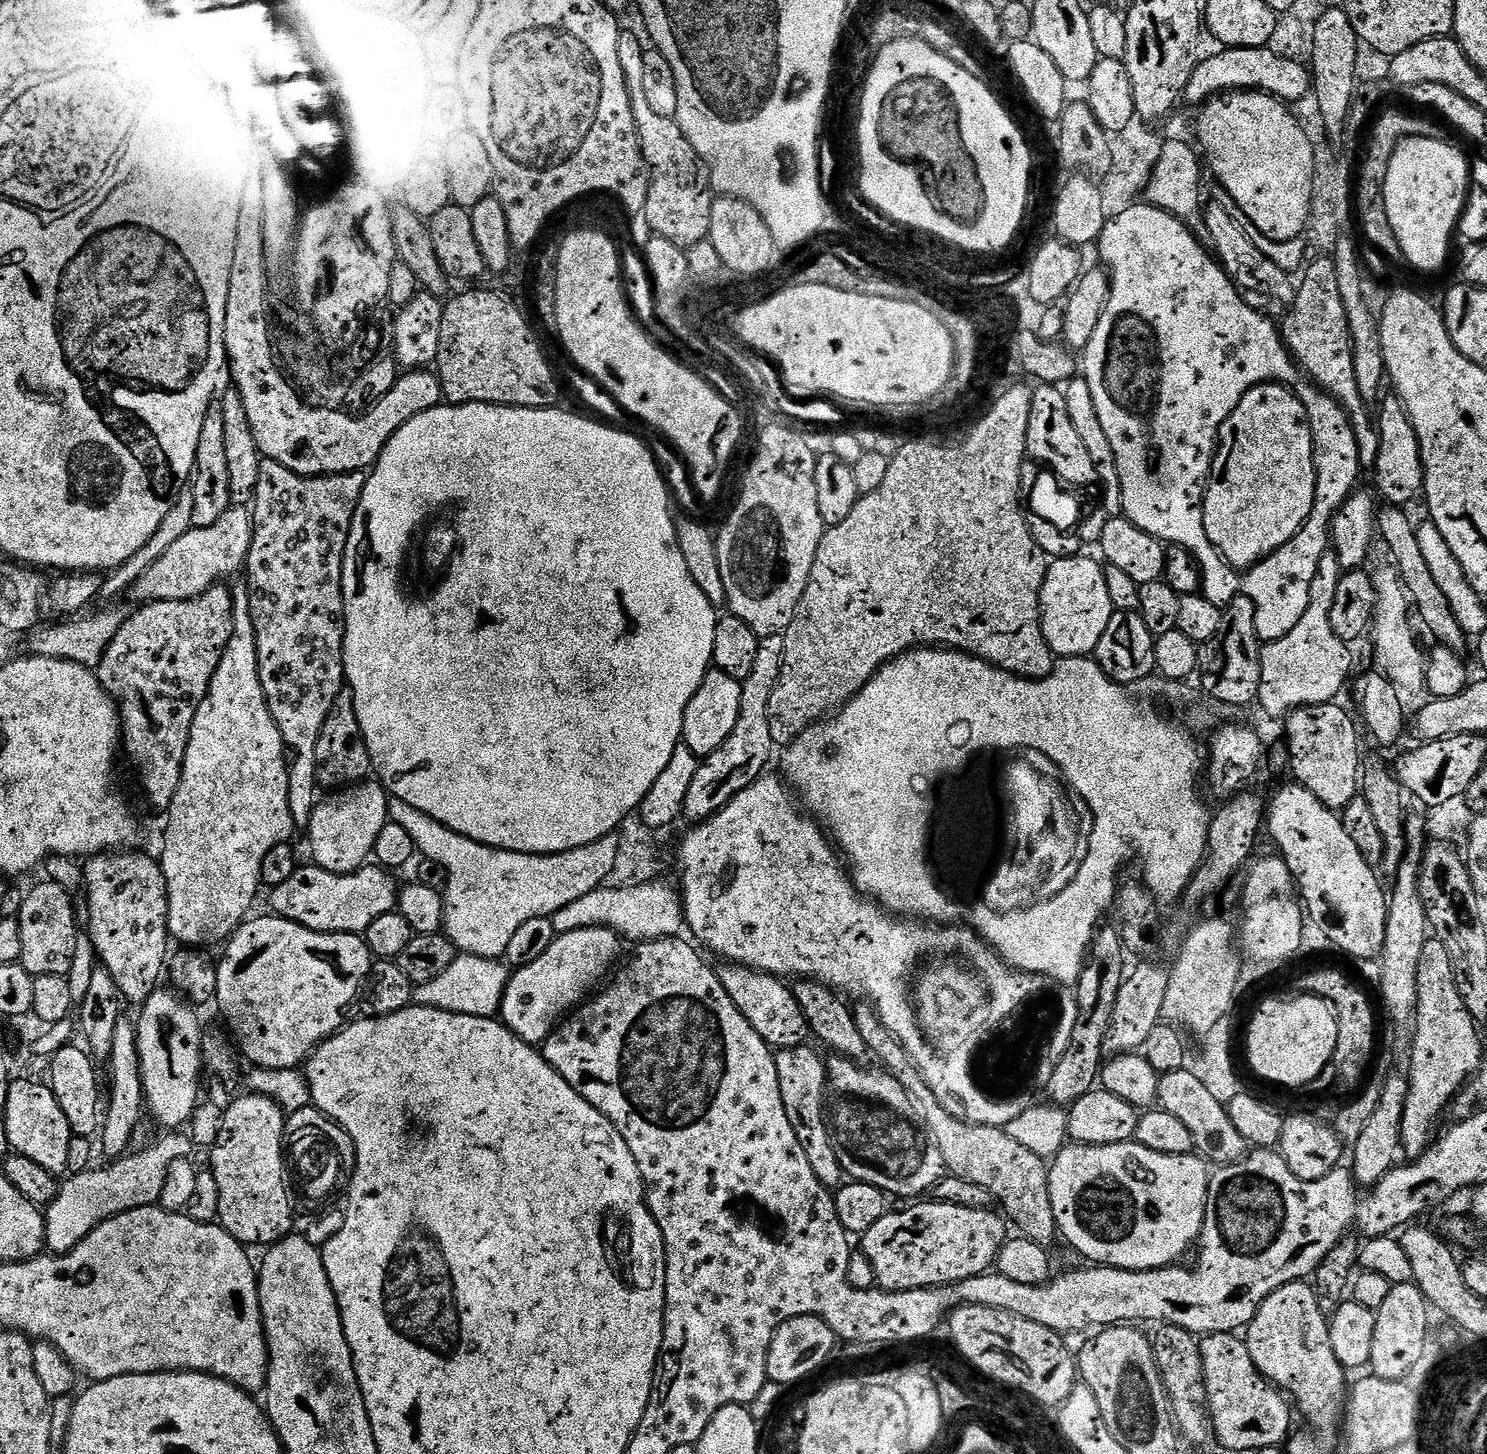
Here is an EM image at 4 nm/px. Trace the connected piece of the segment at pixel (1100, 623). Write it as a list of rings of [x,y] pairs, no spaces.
[[[1068,556],[1065,560],[1053,559],[1048,565],[1042,593],[1042,626],[1052,653],[1056,656],[1067,653],[1068,646],[1072,646],[1073,653],[1091,657],[1102,634],[1106,634],[1106,626],[1110,626],[1114,609],[1110,602],[1110,590],[1106,590],[1104,568],[1101,561],[1097,560]]]

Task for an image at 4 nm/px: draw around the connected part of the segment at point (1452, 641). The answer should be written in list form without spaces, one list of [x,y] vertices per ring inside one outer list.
[[[1382,520],[1377,521],[1377,531],[1380,538],[1384,538],[1391,554],[1394,556],[1393,563],[1400,574],[1405,591],[1408,593],[1413,602],[1415,611],[1429,632],[1435,637],[1434,640],[1452,649],[1455,652],[1463,653],[1465,651],[1468,637],[1459,626],[1451,608],[1448,599],[1436,585],[1426,561],[1420,551],[1416,536],[1415,525],[1408,520]]]

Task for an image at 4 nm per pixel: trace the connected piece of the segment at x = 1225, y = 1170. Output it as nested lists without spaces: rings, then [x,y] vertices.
[[[1252,1150],[1245,1155],[1244,1159],[1234,1162],[1233,1164],[1225,1164],[1217,1167],[1211,1173],[1208,1181],[1208,1197],[1205,1202],[1205,1225],[1201,1233],[1200,1261],[1196,1264],[1196,1269],[1191,1272],[1188,1268],[1180,1268],[1181,1266],[1169,1266],[1166,1268],[1154,1268],[1143,1272],[1134,1272],[1131,1268],[1109,1268],[1107,1266],[1084,1266],[1088,1268],[1076,1268],[1073,1272],[1064,1272],[1061,1276],[1053,1275],[1051,1278],[1044,1281],[1042,1284],[1023,1284],[1022,1282],[1009,1281],[1009,1289],[1016,1291],[1016,1294],[1007,1294],[1004,1290],[992,1289],[990,1294],[981,1296],[980,1302],[991,1308],[998,1310],[1006,1310],[1010,1314],[1018,1314],[1020,1319],[1025,1322],[1038,1322],[1038,1326],[1046,1326],[1050,1330],[1061,1334],[1069,1334],[1068,1332],[1084,1332],[1091,1324],[1095,1326],[1115,1326],[1125,1322],[1140,1322],[1136,1320],[1153,1320],[1153,1325],[1173,1324],[1174,1326],[1182,1326],[1182,1330],[1195,1334],[1197,1337],[1205,1338],[1213,1336],[1216,1333],[1235,1333],[1238,1329],[1247,1329],[1248,1323],[1254,1318],[1254,1314],[1262,1306],[1262,1302],[1266,1302],[1266,1298],[1270,1298],[1270,1294],[1274,1294],[1274,1290],[1278,1290],[1284,1284],[1289,1284],[1295,1280],[1307,1281],[1309,1277],[1315,1273],[1319,1264],[1324,1262],[1326,1254],[1330,1254],[1334,1250],[1334,1246],[1349,1235],[1352,1223],[1356,1220],[1356,1215],[1360,1212],[1360,1196],[1358,1193],[1358,1185],[1353,1179],[1353,1173],[1344,1166],[1337,1166],[1328,1172],[1324,1177],[1314,1181],[1302,1181],[1291,1172],[1290,1166],[1284,1161],[1283,1156],[1276,1150]]]

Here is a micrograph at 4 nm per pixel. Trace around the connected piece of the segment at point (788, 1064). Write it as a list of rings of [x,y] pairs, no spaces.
[[[812,1046],[782,1048],[775,1053],[775,1058],[782,1102],[798,1134],[798,1142],[802,1142],[802,1150],[806,1150],[810,1170],[818,1174],[818,1182],[822,1182],[830,1190],[835,1189],[842,1180],[840,1179],[842,1160],[834,1147],[834,1136],[826,1119],[826,1089],[830,1084],[829,1069],[826,1064],[824,1068],[823,1058],[812,1049]]]

